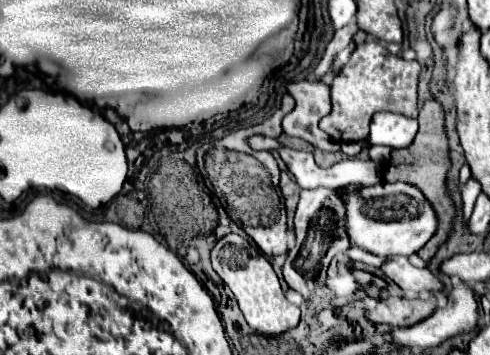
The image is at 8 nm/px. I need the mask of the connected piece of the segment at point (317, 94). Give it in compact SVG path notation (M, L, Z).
M294 81L294 83L288 83L288 93L296 99L296 107L282 119L284 133L306 139L316 149L338 151L340 145L332 143L328 135L324 135L324 131L320 131L318 127L318 121L324 115L328 115L328 109L330 109L328 85Z

